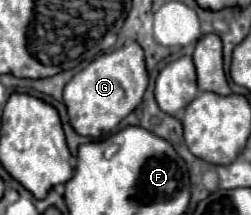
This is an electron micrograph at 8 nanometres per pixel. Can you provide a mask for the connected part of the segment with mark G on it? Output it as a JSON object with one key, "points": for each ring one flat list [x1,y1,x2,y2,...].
{"points":[[128,43,116,51,96,57,86,69,76,73,64,87,64,105,68,107,68,119,78,135,100,139,116,129,116,125,134,111,148,87,148,73,144,65,144,53,138,43]]}

